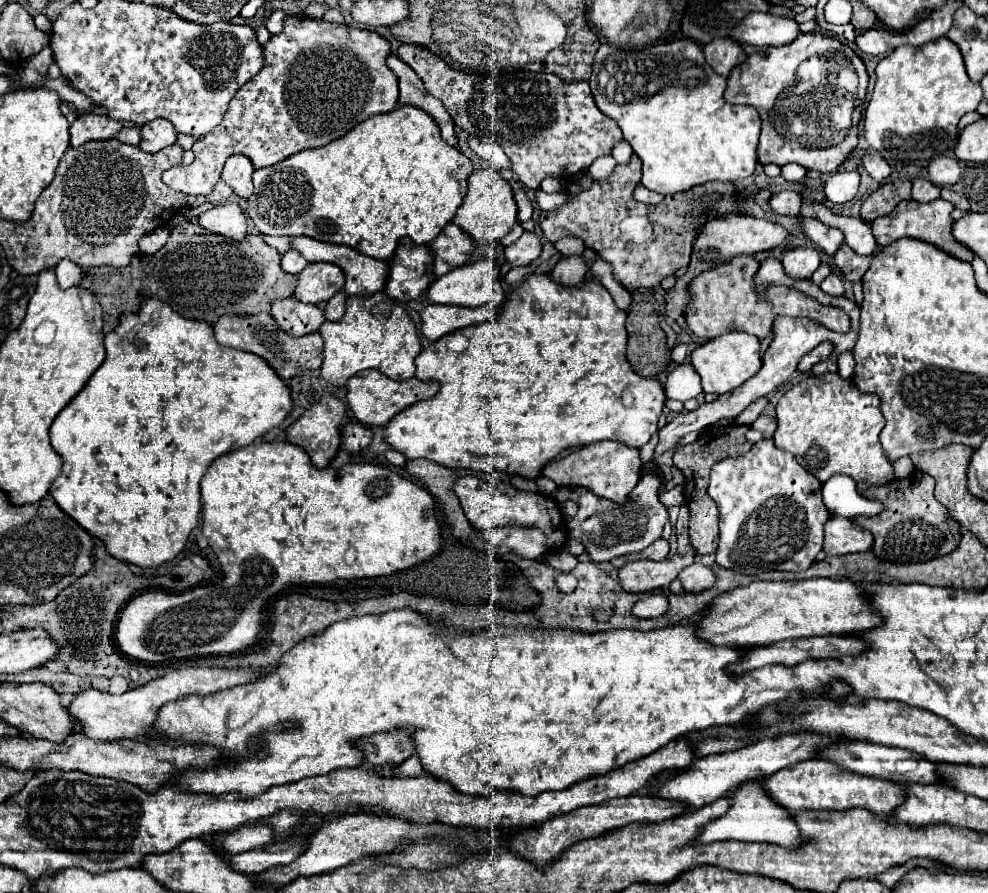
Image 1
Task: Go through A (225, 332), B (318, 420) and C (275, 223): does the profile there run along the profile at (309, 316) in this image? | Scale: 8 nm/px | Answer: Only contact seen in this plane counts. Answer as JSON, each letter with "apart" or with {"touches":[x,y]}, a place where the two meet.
{"A":{"touches":[285,331]},"B":"apart","C":"apart"}

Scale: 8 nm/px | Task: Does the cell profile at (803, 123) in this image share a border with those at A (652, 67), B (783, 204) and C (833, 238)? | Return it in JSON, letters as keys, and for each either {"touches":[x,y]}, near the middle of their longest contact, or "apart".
{"A":{"touches":[756,111]},"B":"apart","C":"apart"}

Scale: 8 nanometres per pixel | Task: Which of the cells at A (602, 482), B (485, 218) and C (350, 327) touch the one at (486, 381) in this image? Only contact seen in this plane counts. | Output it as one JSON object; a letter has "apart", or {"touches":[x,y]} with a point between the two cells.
{"A":{"touches":[609,440]},"B":"apart","C":{"touches":[415,363]}}

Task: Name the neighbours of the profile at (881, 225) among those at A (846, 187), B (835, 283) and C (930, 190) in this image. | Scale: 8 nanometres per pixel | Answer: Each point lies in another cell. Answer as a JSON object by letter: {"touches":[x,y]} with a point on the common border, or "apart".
{"A":"apart","B":"apart","C":{"touches":[925,202]}}

